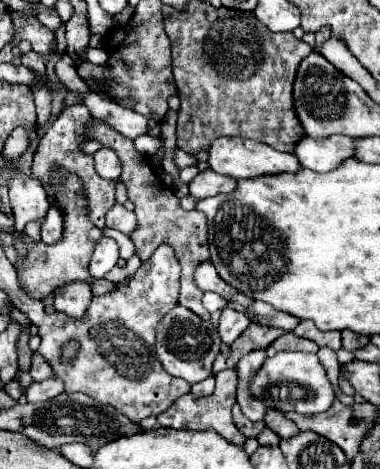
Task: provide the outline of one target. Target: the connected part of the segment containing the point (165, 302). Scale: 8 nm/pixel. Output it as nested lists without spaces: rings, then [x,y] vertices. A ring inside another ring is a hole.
[[[160,245],[154,255],[142,263],[142,267],[126,281],[122,281],[114,291],[98,295],[92,299],[90,309],[86,311],[84,319],[76,321],[64,313],[52,313],[48,315],[44,311],[42,301],[34,301],[26,297],[24,293],[16,299],[16,307],[24,311],[30,321],[38,327],[38,335],[42,339],[38,353],[52,365],[54,373],[58,379],[64,381],[64,391],[66,393],[86,393],[88,397],[96,399],[98,403],[112,405],[118,413],[126,415],[130,421],[140,421],[150,415],[160,415],[164,413],[178,397],[188,393],[188,383],[182,383],[182,379],[172,379],[160,363],[156,363],[156,353],[154,353],[154,329],[166,311],[170,311],[178,303],[178,289],[180,289],[180,263],[174,255],[174,249],[170,245]],[[76,339],[80,341],[80,353],[72,363],[62,363],[60,361],[60,349],[64,341]]]

